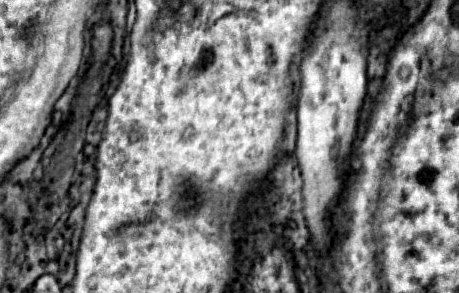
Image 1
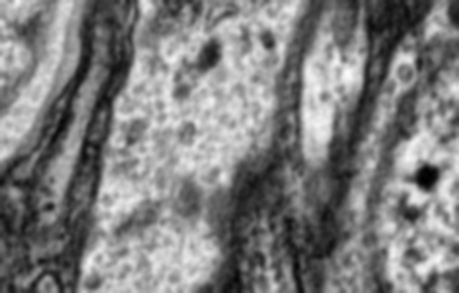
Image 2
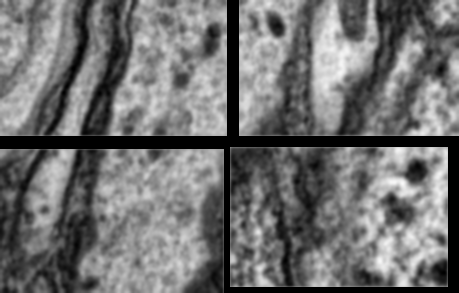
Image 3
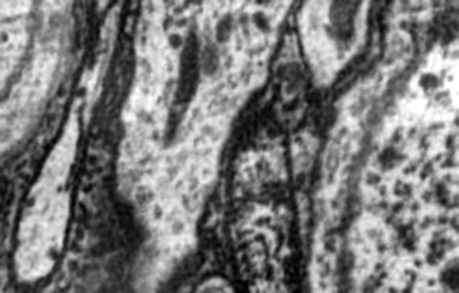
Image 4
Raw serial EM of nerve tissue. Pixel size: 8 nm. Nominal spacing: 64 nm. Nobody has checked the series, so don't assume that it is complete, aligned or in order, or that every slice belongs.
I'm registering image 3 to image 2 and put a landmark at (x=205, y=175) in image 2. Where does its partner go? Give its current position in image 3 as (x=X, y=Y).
(x=199, y=177)

